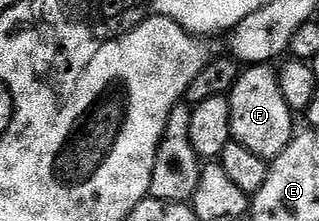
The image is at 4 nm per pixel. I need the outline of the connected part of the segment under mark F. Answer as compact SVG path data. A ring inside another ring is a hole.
M253 64L242 69L227 97L231 108L232 141L243 144L243 148L255 152L255 156L260 158L266 160L278 158L295 137L295 129L293 130L295 114L289 109L287 100L283 100L277 70L269 64Z

